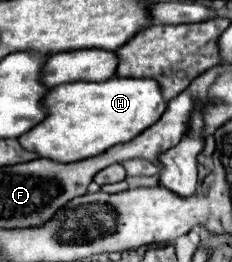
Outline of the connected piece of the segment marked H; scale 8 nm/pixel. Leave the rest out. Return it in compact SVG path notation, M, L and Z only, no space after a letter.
M110 78L106 82L72 82L60 84L44 96L46 118L18 140L24 150L36 152L40 158L70 164L98 156L114 144L128 142L142 130L150 128L162 112L166 102L160 88L150 78Z

